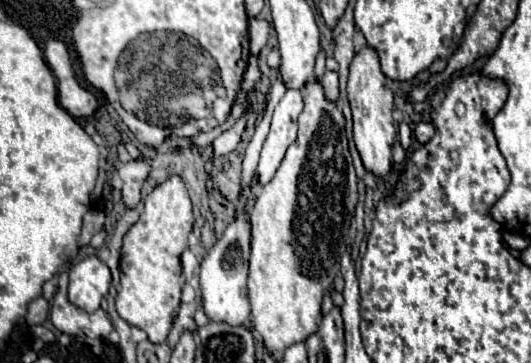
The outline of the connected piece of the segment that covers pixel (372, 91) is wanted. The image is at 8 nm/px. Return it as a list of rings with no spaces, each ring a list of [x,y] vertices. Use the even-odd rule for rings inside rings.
[[[366,46],[360,54],[354,56],[350,64],[348,78],[348,100],[354,118],[354,142],[364,162],[364,168],[374,176],[386,176],[392,168],[392,146],[396,142],[398,130],[392,120],[392,90],[386,88],[386,76],[380,70],[378,54]]]

